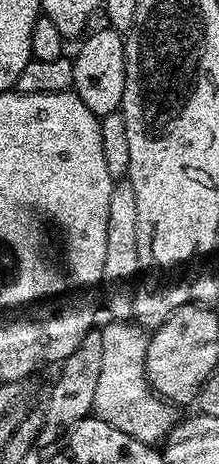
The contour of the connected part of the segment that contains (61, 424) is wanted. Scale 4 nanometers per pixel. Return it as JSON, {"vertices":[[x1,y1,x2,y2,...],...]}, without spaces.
{"vertices":[[92,329,90,333,83,338,81,345,77,349,73,349,73,353,69,353,69,357,63,360,58,368,59,380,51,387,51,392,47,395,47,407,42,408,43,424,41,425,41,433,39,434,38,446,40,448,47,447,50,443,58,444,60,440,66,436,67,430,73,425,77,425,77,421,88,418,94,412,93,397,97,394,97,380,101,374,101,364,105,358,105,345,101,345,101,330]]}

